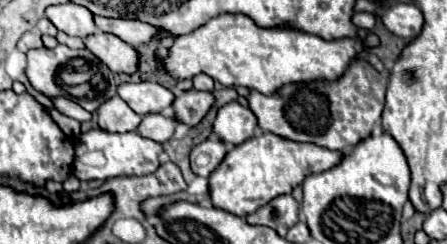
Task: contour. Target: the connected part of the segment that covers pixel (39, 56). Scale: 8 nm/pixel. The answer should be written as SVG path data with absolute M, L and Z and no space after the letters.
M59 44L57 48L49 50L49 48L39 48L39 50L29 50L27 52L27 78L31 82L31 86L45 94L45 96L65 96L71 98L67 90L63 90L57 82L57 72L61 68L61 64L65 64L71 58L77 56L91 56L91 62L97 62L97 58L89 52L89 50L73 50L69 46Z

